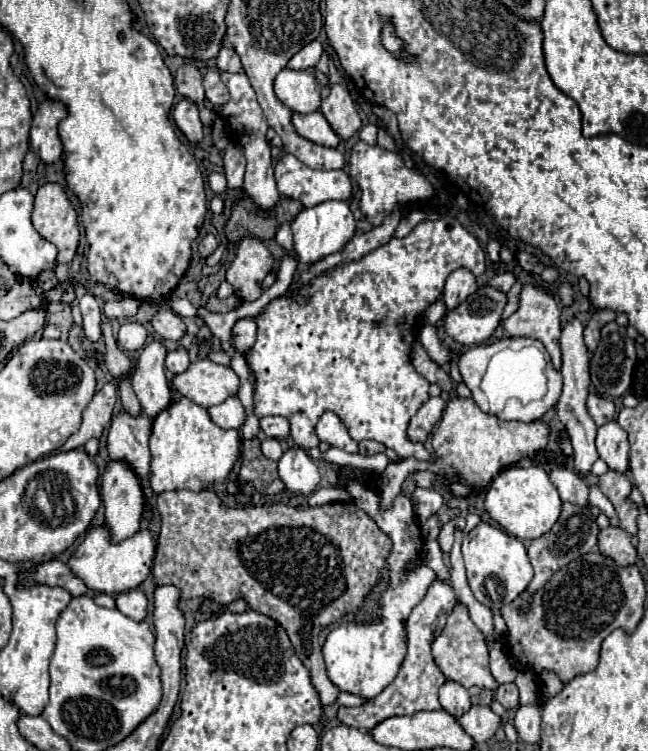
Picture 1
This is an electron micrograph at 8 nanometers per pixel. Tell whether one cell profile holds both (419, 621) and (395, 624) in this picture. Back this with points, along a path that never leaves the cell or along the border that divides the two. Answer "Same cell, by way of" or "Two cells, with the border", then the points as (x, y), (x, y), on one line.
Two cells, with the border (370, 700), (370, 698), (378, 696), (398, 675), (400, 666), (407, 654), (408, 618), (414, 606), (417, 606), (422, 601), (430, 584), (437, 578)

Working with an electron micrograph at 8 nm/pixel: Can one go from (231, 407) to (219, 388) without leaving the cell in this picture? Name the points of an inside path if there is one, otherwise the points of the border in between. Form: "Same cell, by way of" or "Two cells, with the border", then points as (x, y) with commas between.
Two cells, with the border (208, 409), (212, 406), (220, 404), (220, 402), (224, 402), (226, 398), (229, 398), (230, 396), (237, 394)

